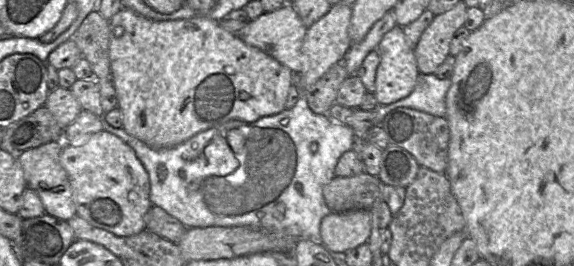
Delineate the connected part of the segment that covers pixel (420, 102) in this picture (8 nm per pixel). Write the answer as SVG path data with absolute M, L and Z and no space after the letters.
M419 73L414 90L405 98L375 110L375 124L381 124L385 116L399 107L412 108L437 117L446 117L446 94L450 79L439 79L434 74Z

